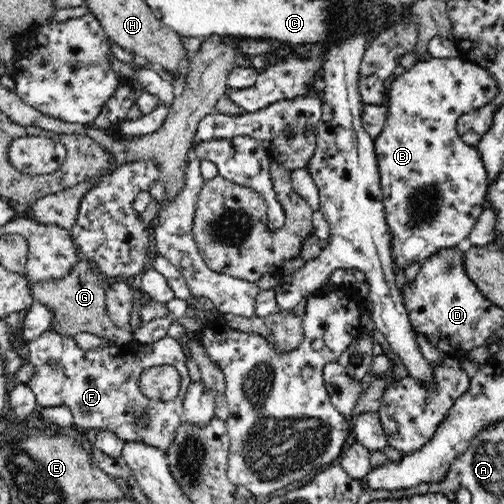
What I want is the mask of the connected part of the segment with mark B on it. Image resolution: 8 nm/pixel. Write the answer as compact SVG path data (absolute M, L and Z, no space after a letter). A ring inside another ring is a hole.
M434 57L420 61L410 70L398 74L387 90L387 121L378 138L374 138L374 150L378 157L395 269L401 267L405 271L410 263L423 263L441 248L466 245L486 204L489 185L481 154L475 146L461 139L457 133L457 122L463 114L485 107L497 92L498 83L486 69L460 57Z

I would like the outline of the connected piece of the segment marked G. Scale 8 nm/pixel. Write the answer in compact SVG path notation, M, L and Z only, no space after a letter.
M81 257L64 279L35 283L31 288L33 299L54 313L51 331L72 338L90 334L98 339L109 340L110 345L126 345L134 340L134 334L128 328L118 328L111 322L105 306L105 279L94 272L92 263L85 258Z

